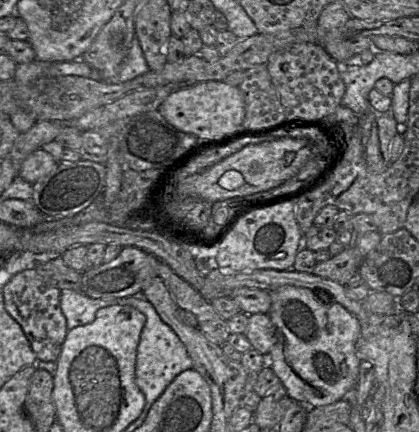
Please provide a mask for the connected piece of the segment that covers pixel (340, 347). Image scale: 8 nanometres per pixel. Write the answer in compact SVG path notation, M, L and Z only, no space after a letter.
M284 286L271 295L269 317L276 327L277 341L267 355L270 366L291 400L309 407L343 399L355 386L359 370L356 343L361 337L357 318L330 298L316 296L307 288Z

